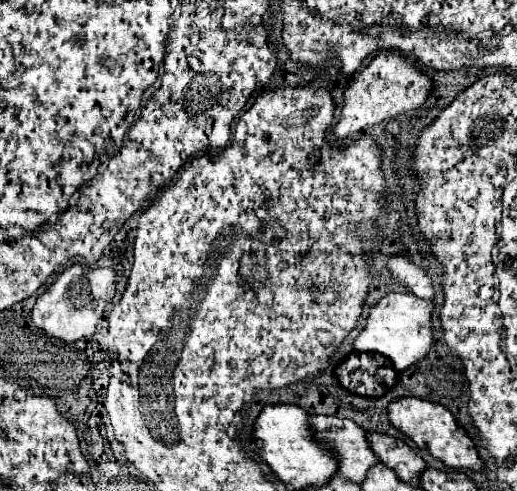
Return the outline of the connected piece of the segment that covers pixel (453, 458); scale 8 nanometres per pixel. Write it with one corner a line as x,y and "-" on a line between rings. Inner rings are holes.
405,397
389,405
389,421
405,433
409,439
417,443
417,447
425,447
433,457
441,459
449,469
485,469
473,439
467,435
467,431
457,423
453,413
445,409
439,403
431,403
417,397

